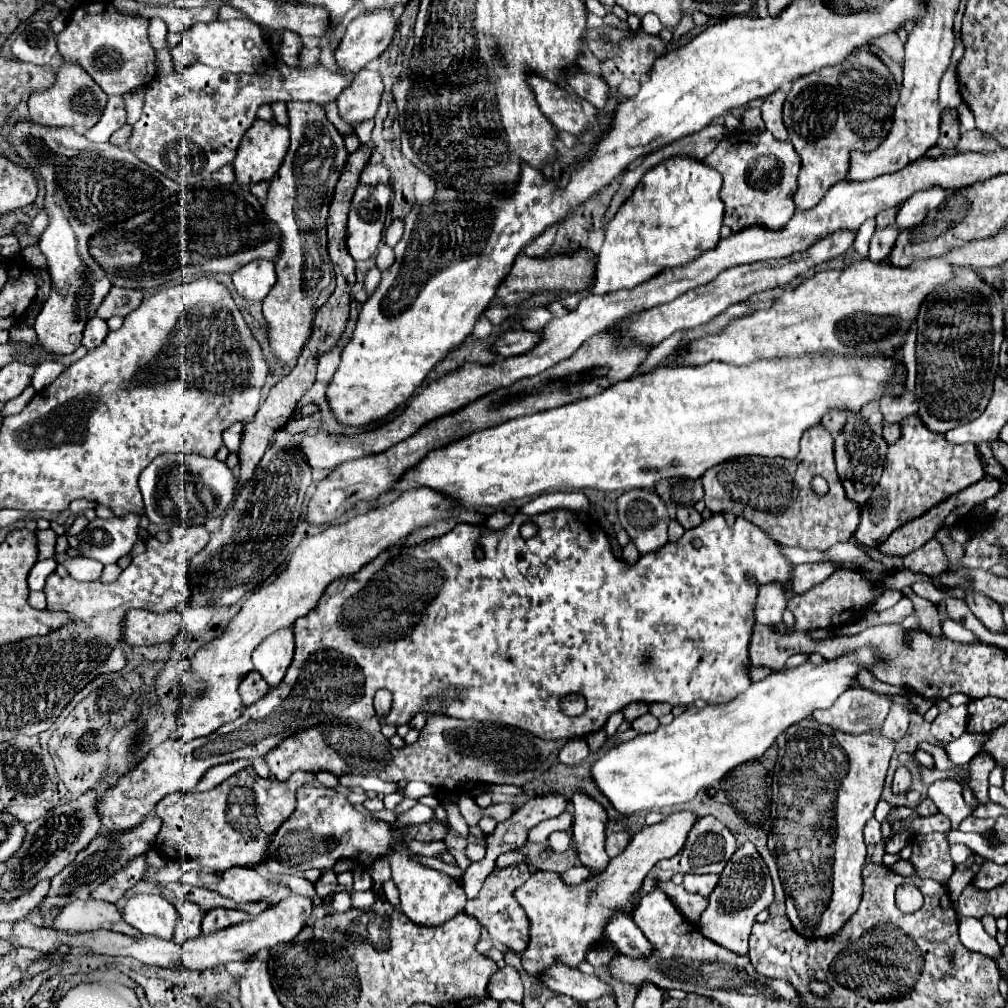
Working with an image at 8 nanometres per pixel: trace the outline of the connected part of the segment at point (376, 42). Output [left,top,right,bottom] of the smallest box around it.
[334,9,398,73]

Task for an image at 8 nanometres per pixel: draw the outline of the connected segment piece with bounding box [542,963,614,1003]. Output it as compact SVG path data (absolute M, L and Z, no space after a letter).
M560 963L552 965L544 973L542 985L550 987L554 993L574 997L576 1001L582 1001L582 1003L614 995L612 987L608 983L600 981L598 977L584 975L578 969L572 969L568 965L560 965Z

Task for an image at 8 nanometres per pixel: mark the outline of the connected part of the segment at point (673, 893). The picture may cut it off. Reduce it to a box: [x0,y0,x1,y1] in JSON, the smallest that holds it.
[660,883,708,925]

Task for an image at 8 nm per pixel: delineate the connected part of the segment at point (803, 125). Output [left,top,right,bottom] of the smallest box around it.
[784,55,898,211]

